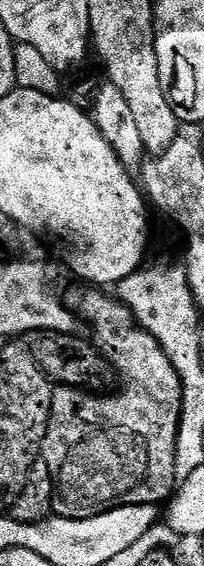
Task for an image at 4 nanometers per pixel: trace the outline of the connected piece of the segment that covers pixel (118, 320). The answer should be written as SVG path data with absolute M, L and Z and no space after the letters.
M86 290L82 296L82 316L88 323L94 327L93 343L99 352L106 357L116 373L117 379L122 380L122 392L118 392L115 396L106 396L110 394L95 394L90 390L80 388L67 388L65 386L55 387L54 397L52 398L52 406L50 407L50 425L48 426L48 434L42 443L41 459L46 460L45 467L51 476L54 477L54 486L56 489L56 499L54 502L54 512L64 518L72 518L79 520L80 518L92 518L96 514L104 514L113 508L120 506L136 506L137 504L161 505L163 502L169 501L176 492L176 481L179 479L177 474L177 438L178 428L181 425L182 412L182 384L181 376L177 373L176 366L173 365L168 354L162 349L160 342L152 336L148 330L141 327L138 319L133 314L133 310L128 305L123 304L117 295L105 296L102 290Z

